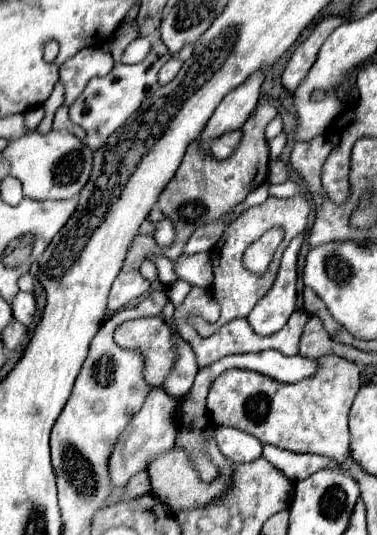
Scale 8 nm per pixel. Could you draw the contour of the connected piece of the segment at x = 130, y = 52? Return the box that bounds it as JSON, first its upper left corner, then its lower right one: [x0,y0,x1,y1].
[121,36,151,64]

